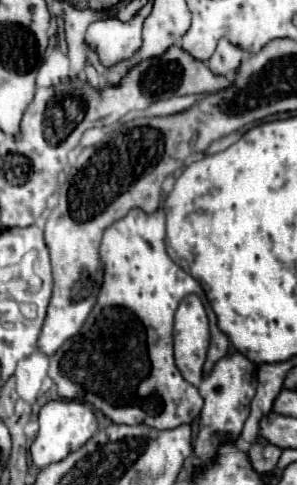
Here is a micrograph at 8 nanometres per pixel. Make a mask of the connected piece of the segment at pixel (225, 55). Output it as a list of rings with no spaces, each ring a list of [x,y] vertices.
[[[221,39],[215,53],[209,57],[209,69],[215,75],[231,77],[237,71],[241,59],[243,59],[243,51],[239,47],[231,47],[227,39]]]

